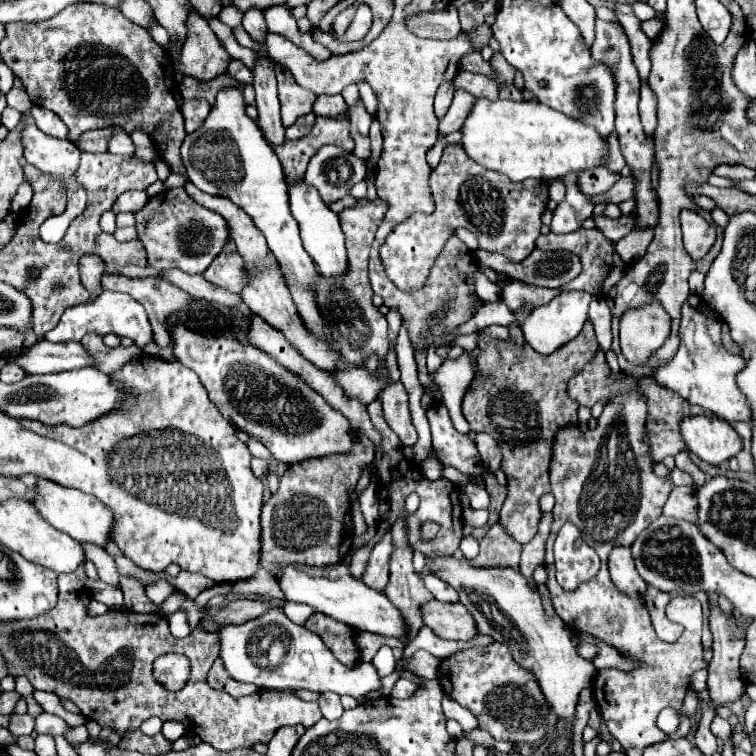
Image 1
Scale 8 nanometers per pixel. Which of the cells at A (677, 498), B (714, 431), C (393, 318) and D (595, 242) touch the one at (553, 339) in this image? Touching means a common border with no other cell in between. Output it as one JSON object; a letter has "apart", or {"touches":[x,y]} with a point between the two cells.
{"A":"apart","B":"apart","C":"apart","D":{"touches":[578,290]}}

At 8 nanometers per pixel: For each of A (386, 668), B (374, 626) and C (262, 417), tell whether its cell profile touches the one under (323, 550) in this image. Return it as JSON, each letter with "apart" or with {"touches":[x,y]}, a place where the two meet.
{"A":"apart","B":{"touches":[316,566]},"C":{"touches":[328,456]}}

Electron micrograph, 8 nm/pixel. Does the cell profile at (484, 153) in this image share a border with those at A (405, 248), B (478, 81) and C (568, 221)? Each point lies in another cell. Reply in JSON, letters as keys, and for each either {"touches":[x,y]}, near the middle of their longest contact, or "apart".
{"A":{"touches":[486,167]},"B":{"touches":[486,98]},"C":{"touches":[568,174]}}

